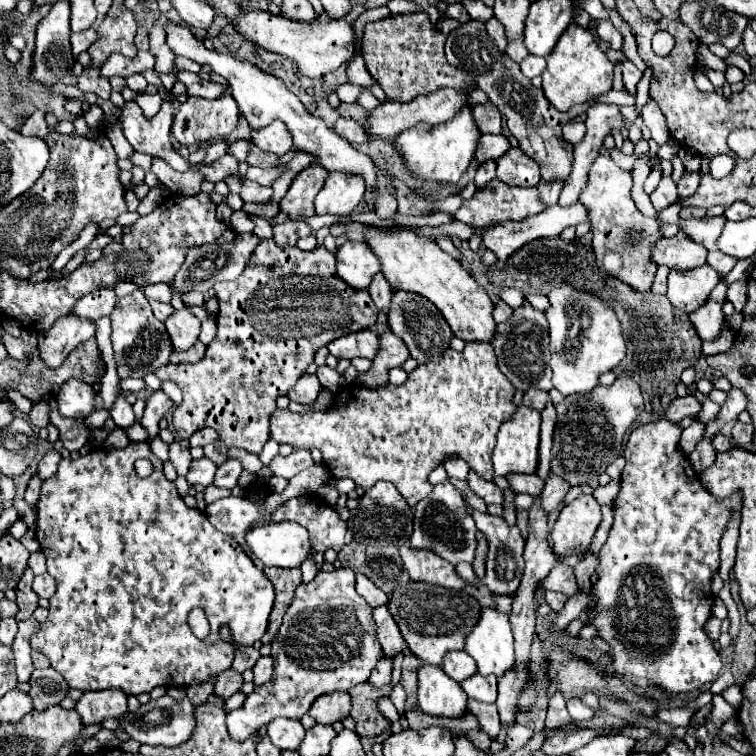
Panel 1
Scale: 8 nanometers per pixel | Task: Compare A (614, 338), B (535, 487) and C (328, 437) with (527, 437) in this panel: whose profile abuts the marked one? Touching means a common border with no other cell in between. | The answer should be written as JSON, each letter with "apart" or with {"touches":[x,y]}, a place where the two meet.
{"A":"apart","B":{"touches":[520,473]},"C":{"touches":[495,440]}}

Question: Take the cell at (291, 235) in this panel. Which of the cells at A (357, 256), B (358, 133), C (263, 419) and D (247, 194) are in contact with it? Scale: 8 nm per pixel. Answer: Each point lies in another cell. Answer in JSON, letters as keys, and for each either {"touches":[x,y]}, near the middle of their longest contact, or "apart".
{"A":"apart","B":"apart","C":{"touches":[281,246]},"D":"apart"}

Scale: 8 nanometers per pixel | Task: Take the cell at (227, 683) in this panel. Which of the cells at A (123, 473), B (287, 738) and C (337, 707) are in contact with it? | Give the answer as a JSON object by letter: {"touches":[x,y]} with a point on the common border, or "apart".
{"A":{"touches":[221,672]},"B":"apart","C":"apart"}

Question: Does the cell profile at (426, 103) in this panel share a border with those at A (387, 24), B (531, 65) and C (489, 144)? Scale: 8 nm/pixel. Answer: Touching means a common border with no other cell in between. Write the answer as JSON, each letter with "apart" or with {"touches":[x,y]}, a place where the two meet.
{"A":{"touches":[427,93]},"B":"apart","C":"apart"}

